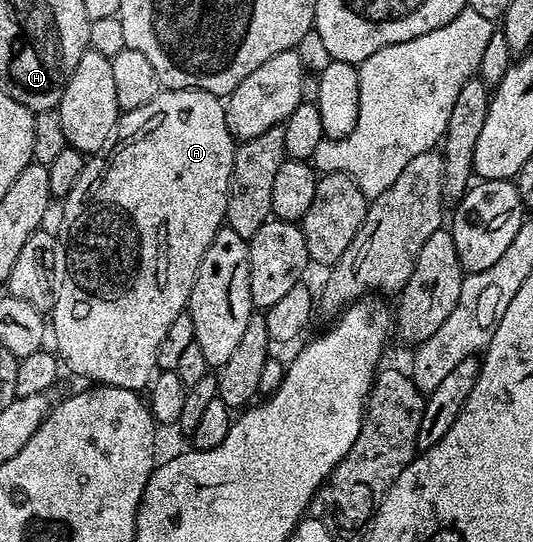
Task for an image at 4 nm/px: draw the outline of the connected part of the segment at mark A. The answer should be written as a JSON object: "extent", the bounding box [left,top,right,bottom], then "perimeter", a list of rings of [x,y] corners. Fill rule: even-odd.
{"extent":[50,90,237,392],"perimeter":[[[166,90],[150,100],[150,104],[142,104],[142,108],[134,108],[119,115],[115,135],[102,156],[85,161],[82,176],[78,176],[78,184],[63,199],[64,206],[64,255],[66,264],[58,278],[56,303],[50,312],[50,334],[56,337],[55,353],[61,363],[68,366],[80,378],[102,386],[117,386],[137,392],[143,391],[151,383],[156,369],[156,353],[158,344],[162,344],[170,323],[178,315],[185,313],[190,300],[190,292],[194,288],[194,280],[198,276],[198,264],[202,264],[202,256],[206,256],[206,248],[210,248],[210,240],[225,225],[226,204],[228,203],[228,185],[232,179],[232,165],[236,155],[237,143],[230,128],[226,124],[224,102],[217,95],[201,90]]]}

